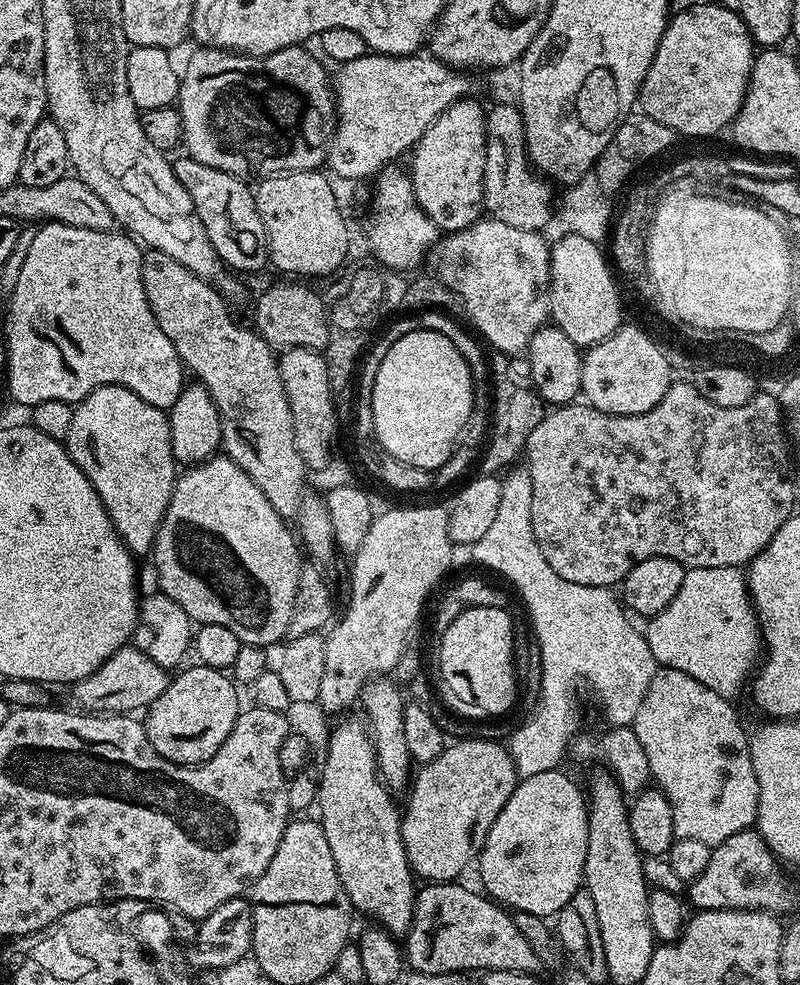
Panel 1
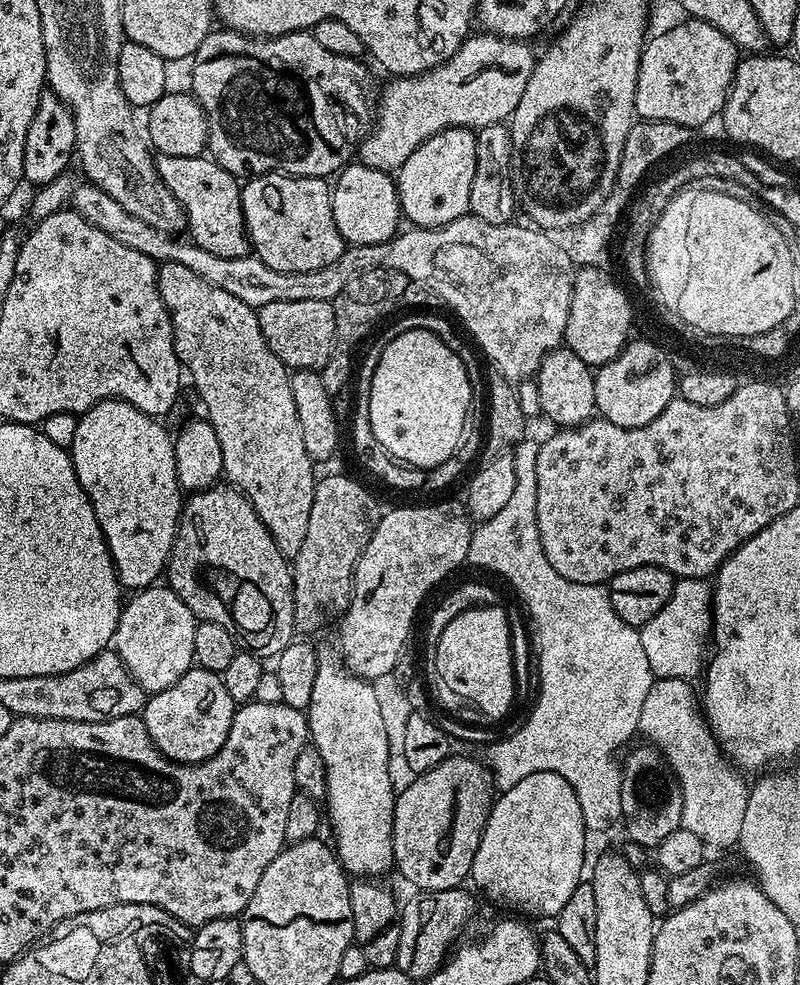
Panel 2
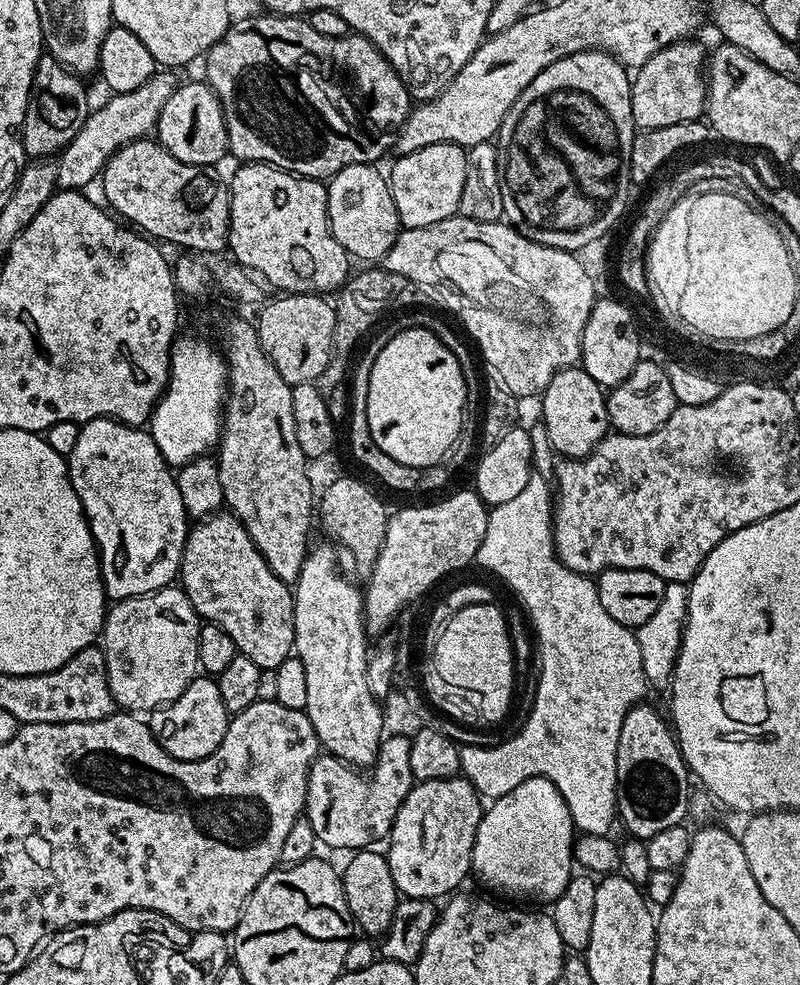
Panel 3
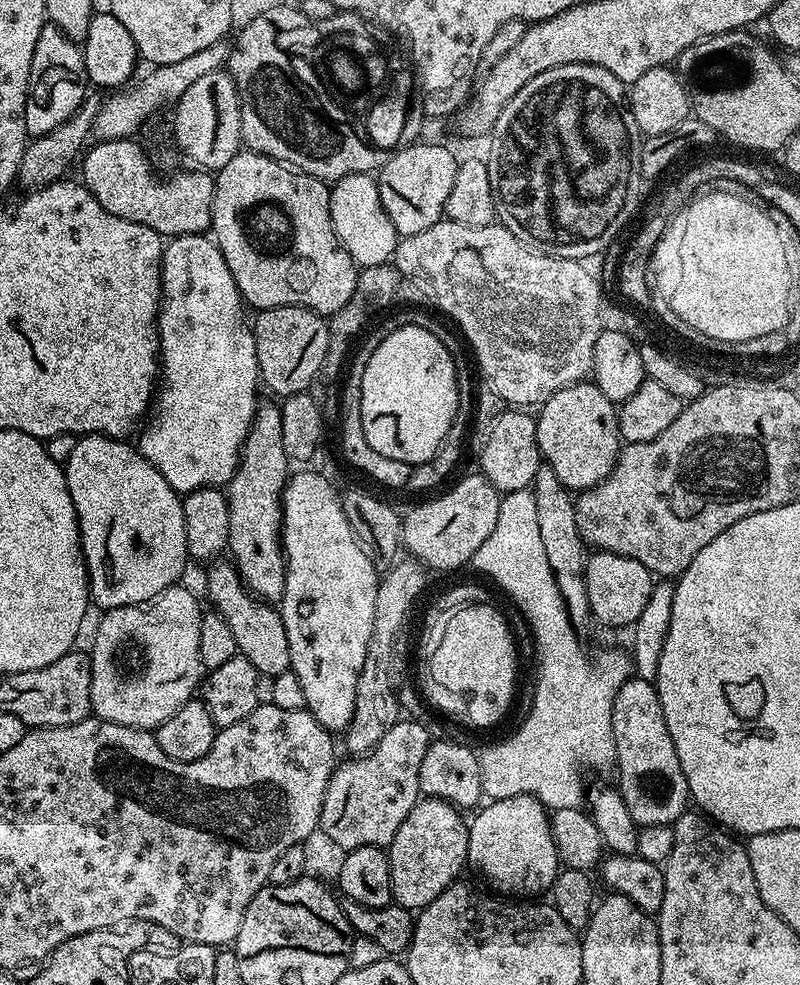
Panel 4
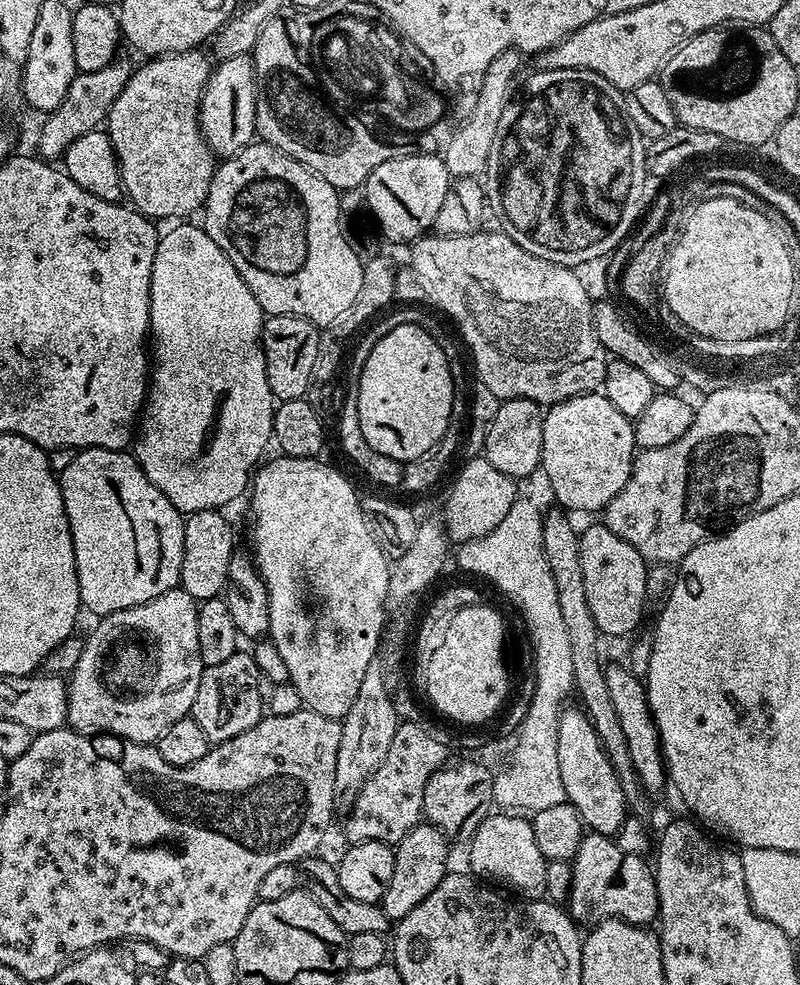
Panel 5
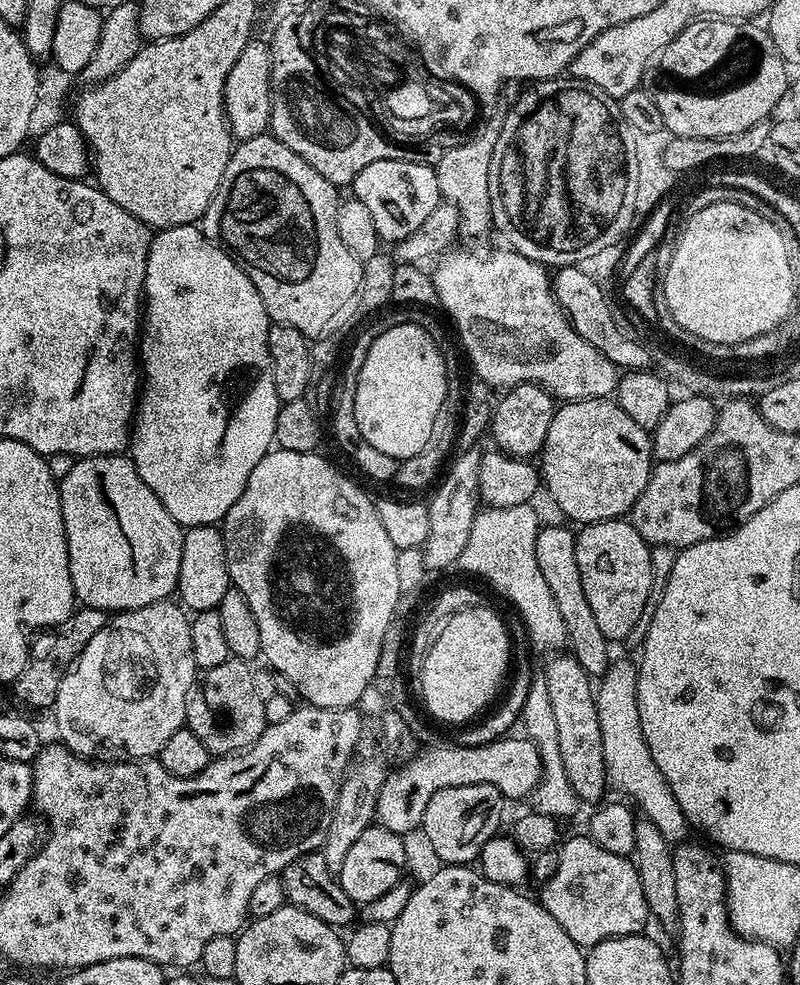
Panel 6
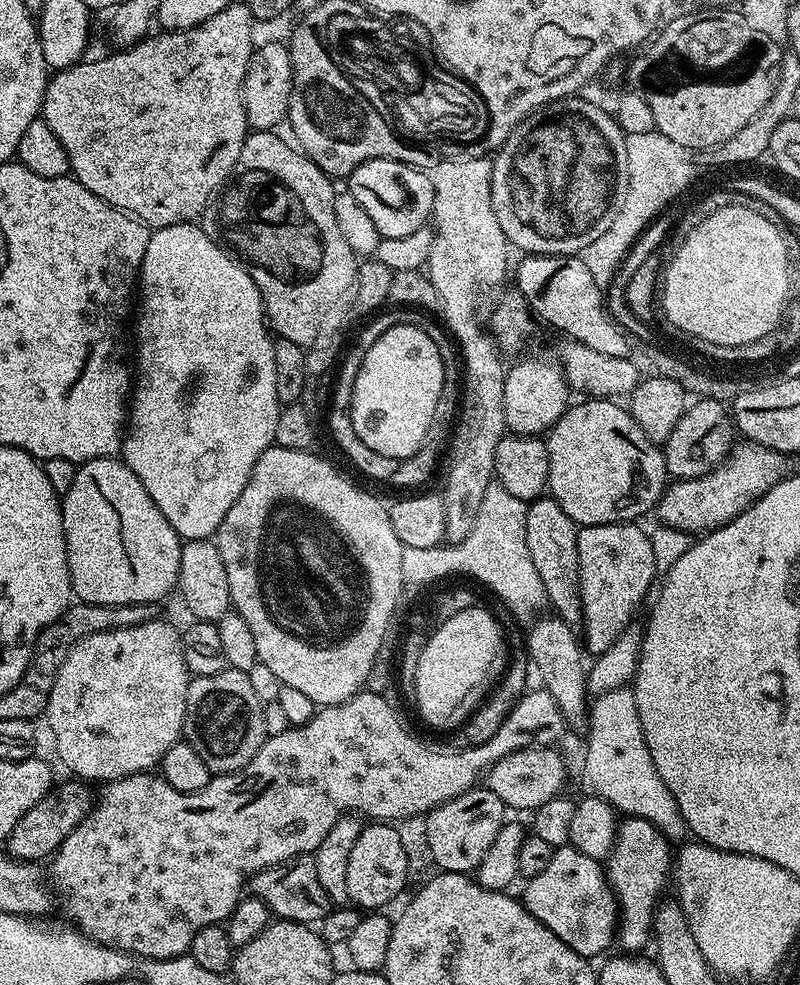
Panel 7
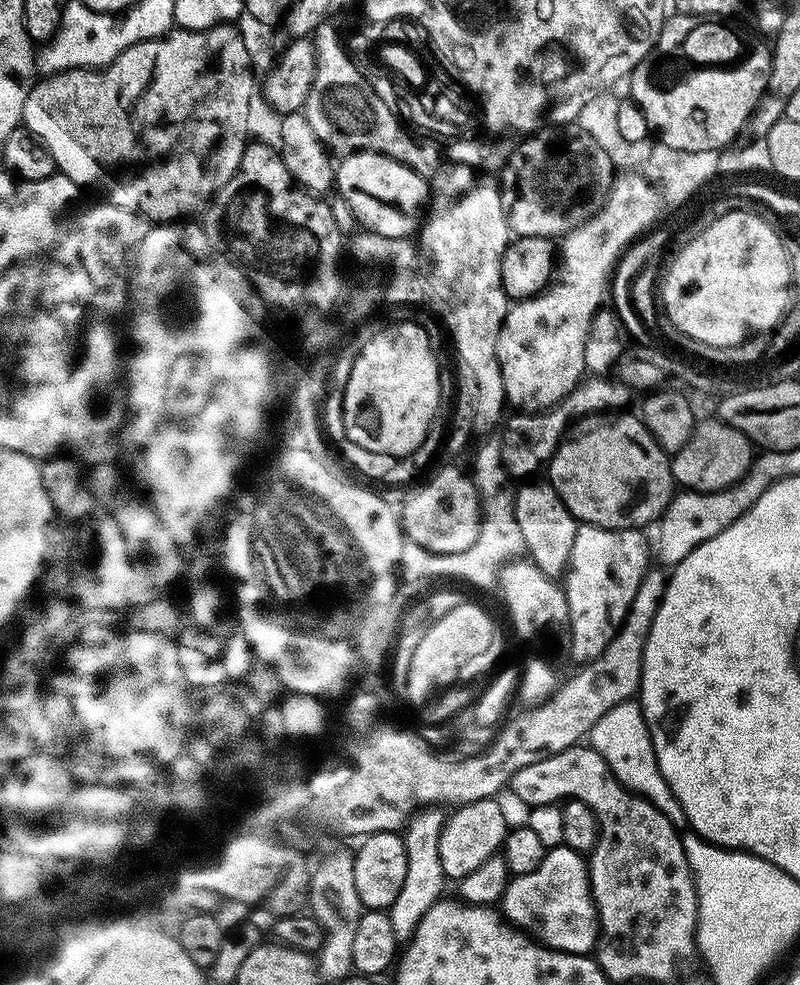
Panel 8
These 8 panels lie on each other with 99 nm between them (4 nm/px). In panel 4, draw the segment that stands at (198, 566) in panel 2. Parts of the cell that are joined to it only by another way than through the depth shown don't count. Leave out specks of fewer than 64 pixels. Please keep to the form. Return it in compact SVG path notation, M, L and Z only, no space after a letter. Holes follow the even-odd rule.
M231 562L211 565L208 572L208 600L214 611L222 618L234 633L236 651L248 659L259 671L261 676L274 677L289 671L290 646L286 642L286 626L282 622L279 611L271 603L258 600L240 581L236 565Z

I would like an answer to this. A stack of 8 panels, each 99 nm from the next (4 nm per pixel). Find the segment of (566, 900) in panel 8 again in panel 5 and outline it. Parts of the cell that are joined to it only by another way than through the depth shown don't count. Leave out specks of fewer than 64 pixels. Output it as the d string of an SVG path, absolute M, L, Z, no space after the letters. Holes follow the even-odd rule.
M589 831L582 838L578 854L570 863L572 889L566 908L577 925L595 926L603 920L615 918L648 926L651 920L653 923L659 917L660 903L653 865L643 856L623 852L613 837Z

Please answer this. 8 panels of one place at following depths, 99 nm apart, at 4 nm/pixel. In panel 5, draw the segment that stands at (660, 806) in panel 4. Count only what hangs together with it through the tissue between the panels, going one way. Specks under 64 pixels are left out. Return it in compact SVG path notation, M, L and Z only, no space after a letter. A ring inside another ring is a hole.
M608 664L604 670L606 678L606 686L610 690L610 702L614 702L614 710L618 713L618 722L622 722L622 734L626 734L626 746L630 748L630 762L634 762L634 770L642 786L650 794L656 794L666 788L666 765L664 762L664 754L660 750L660 735L656 729L656 723L652 717L652 711L648 705L648 690L645 681L641 677L636 676L631 667L620 664Z

